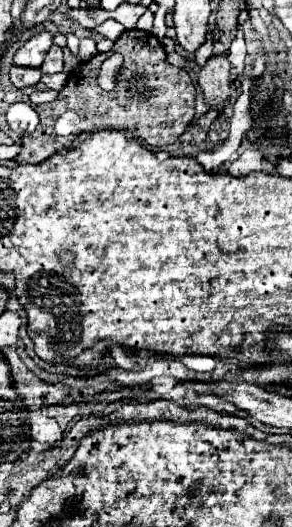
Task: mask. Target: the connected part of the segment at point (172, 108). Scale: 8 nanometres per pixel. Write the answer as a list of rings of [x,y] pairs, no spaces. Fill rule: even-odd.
[[[126,30],[112,46],[108,54],[96,54],[92,60],[82,62],[68,78],[66,86],[60,90],[58,98],[50,104],[38,104],[34,110],[40,116],[40,124],[32,134],[22,136],[22,150],[16,156],[18,164],[38,164],[58,152],[58,144],[70,144],[80,132],[94,132],[102,128],[132,130],[138,138],[152,146],[174,144],[194,118],[196,88],[184,68],[174,68],[166,60],[166,52],[154,34],[144,30]],[[120,52],[124,56],[122,74],[118,72],[116,90],[104,92],[96,76],[100,74],[100,64],[110,54]],[[134,76],[144,76],[138,80]]]

